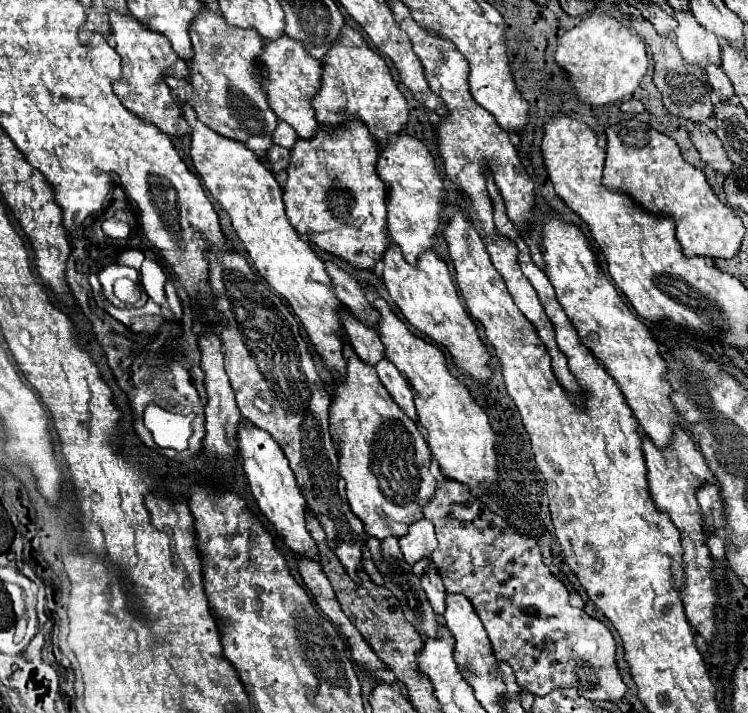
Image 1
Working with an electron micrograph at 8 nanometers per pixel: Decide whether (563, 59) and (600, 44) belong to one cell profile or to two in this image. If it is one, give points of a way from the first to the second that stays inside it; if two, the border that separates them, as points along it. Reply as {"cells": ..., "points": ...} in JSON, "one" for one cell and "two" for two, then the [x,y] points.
{"cells":"one","points":[[590,42]]}

